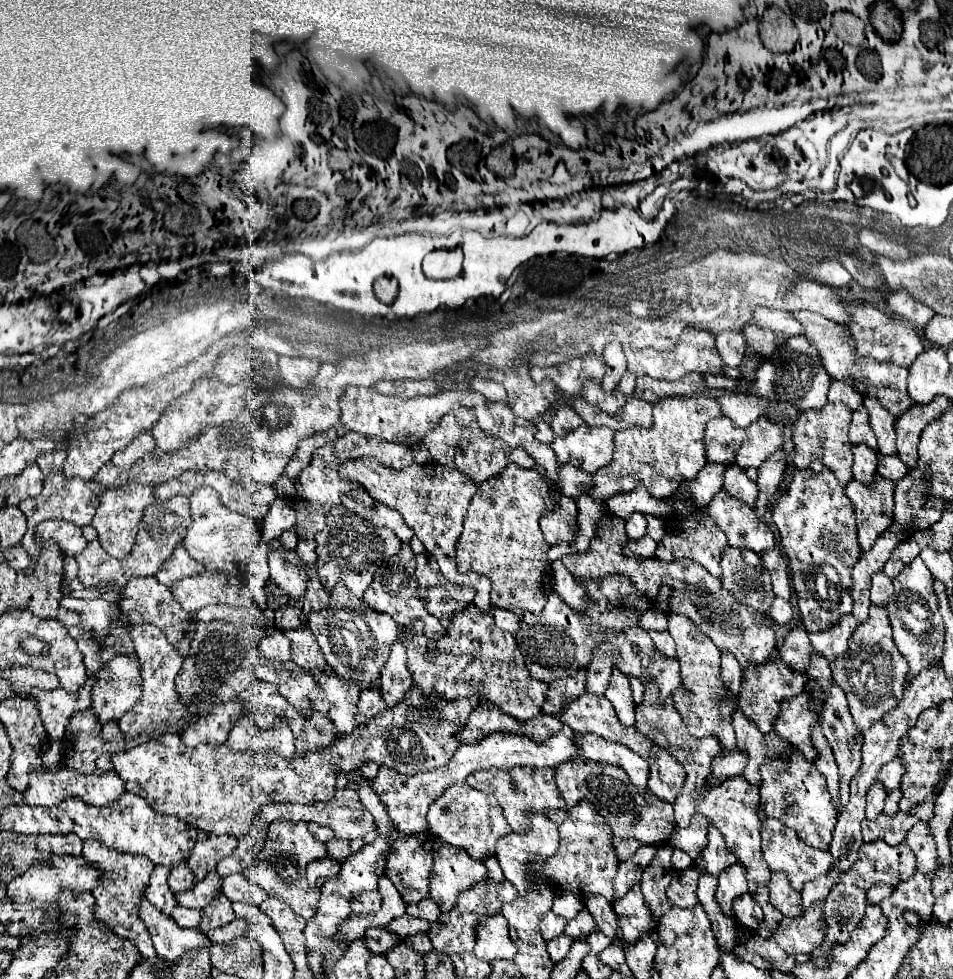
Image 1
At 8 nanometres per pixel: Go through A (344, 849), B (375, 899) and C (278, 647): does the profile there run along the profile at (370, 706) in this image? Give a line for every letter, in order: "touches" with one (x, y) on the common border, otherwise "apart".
A: apart
B: apart
C: apart

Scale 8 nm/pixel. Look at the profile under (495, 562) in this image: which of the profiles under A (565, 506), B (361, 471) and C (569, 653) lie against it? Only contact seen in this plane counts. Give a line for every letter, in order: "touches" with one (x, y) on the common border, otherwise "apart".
A: touches (539, 525)
B: touches (470, 569)
C: touches (541, 610)

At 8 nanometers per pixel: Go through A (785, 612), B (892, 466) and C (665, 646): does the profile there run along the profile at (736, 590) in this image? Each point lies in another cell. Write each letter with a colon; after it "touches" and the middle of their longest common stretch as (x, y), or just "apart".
A: touches (770, 605)
B: apart
C: apart

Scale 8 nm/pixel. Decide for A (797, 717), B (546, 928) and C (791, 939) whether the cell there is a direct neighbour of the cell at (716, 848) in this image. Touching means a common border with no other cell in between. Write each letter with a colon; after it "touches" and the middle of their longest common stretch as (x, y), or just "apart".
A: apart
B: apart
C: apart

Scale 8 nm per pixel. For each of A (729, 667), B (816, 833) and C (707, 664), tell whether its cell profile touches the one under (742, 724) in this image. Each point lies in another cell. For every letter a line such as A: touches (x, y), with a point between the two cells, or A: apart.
A: apart
B: touches (772, 760)
C: touches (733, 726)

